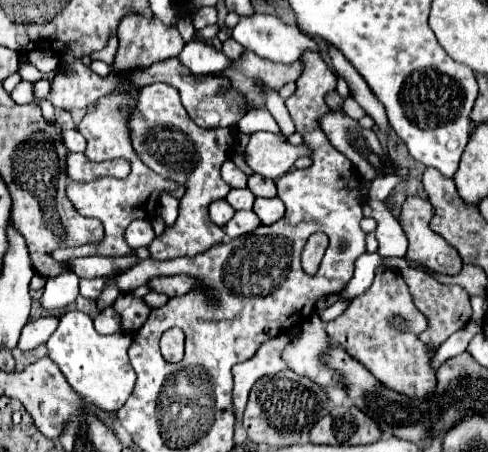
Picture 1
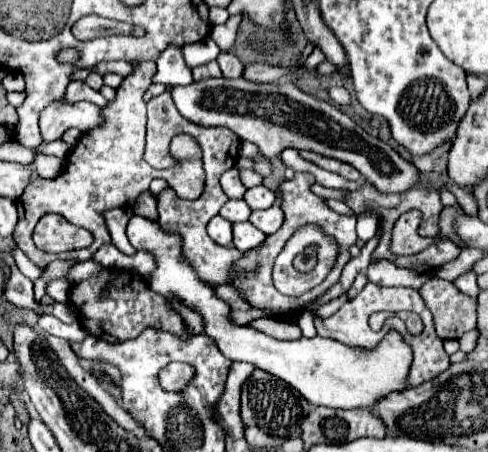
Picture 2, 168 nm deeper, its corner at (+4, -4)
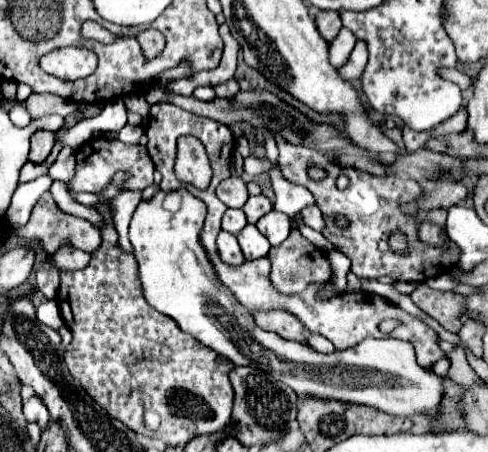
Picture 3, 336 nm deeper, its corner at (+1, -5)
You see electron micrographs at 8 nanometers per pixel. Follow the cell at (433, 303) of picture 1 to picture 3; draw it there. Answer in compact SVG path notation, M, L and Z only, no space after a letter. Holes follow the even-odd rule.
M419 283L417 289L411 293L411 299L421 311L439 321L439 325L445 327L447 331L457 333L461 329L459 315L467 313L465 297L455 295L451 291L435 291L425 283Z

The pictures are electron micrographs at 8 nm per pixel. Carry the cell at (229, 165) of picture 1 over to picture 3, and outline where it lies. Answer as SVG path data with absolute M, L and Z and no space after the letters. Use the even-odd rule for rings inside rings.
M229 177L229 179L225 179L225 181L221 181L219 185L217 185L217 197L227 205L227 207L243 207L245 205L245 201L249 199L249 195L247 195L247 187L245 187L245 183L243 183L243 179L239 179L239 177Z

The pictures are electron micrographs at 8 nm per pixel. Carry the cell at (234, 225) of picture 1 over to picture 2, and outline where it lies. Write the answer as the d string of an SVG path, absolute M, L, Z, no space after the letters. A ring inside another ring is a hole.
M238 222L238 224L234 224L234 226L232 226L232 232L234 232L232 244L234 244L240 252L246 252L246 250L250 250L250 248L256 248L256 246L262 244L264 238L266 238L266 236L264 236L256 226L252 226L250 222Z

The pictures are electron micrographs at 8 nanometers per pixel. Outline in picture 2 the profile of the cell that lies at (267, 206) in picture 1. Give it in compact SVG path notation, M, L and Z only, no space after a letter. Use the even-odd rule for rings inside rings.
M272 206L266 210L256 210L250 214L250 222L262 230L264 234L274 234L282 222L284 222L284 212L280 210L280 206Z

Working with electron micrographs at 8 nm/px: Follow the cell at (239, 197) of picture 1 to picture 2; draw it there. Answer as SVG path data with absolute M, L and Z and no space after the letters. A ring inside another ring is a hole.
M228 200L228 202L222 206L220 216L226 218L226 220L230 220L232 224L234 224L234 222L244 222L244 220L248 220L248 216L250 216L250 206L246 206L244 200Z

